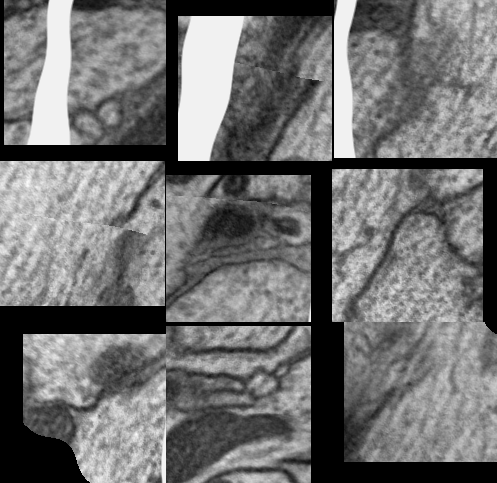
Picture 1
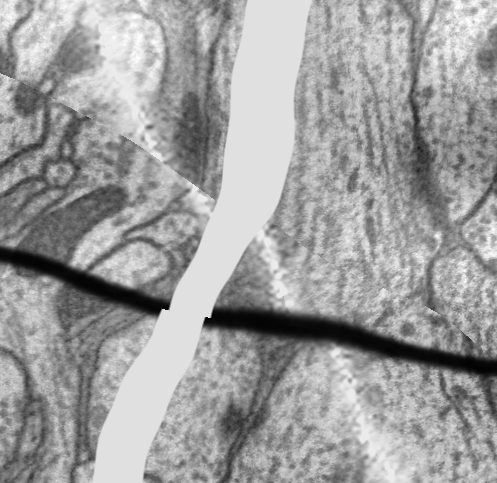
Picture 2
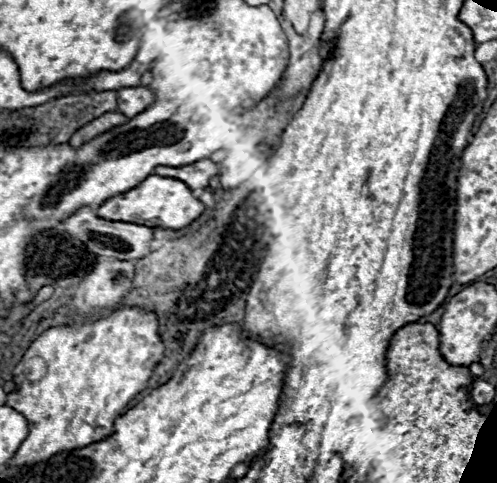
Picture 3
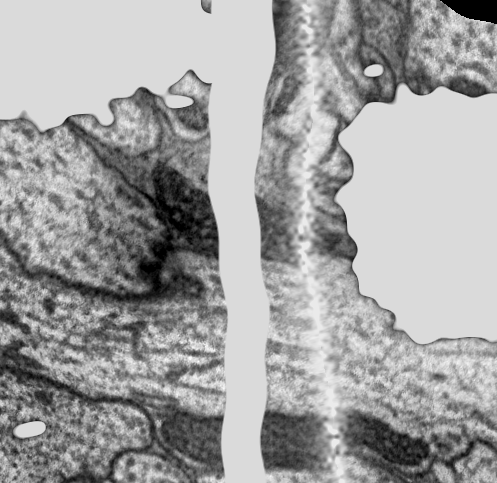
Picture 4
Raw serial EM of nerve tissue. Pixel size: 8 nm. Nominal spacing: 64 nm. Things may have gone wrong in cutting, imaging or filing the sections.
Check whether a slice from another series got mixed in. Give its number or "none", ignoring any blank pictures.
none

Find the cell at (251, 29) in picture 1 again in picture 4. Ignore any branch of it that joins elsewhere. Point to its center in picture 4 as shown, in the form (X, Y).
(337, 166)

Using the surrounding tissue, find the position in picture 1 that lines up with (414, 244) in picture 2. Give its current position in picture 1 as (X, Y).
(402, 184)

